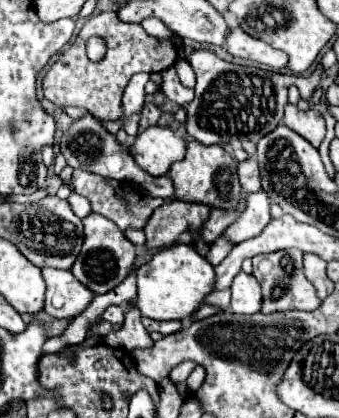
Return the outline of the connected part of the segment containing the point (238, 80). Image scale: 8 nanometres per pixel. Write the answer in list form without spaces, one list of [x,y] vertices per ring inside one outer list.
[[[200,49],[190,57],[190,65],[196,73],[196,97],[192,103],[184,105],[188,111],[188,135],[204,145],[228,143],[230,139],[248,139],[258,143],[266,133],[274,131],[282,121],[286,99],[286,89],[290,85],[306,89],[306,99],[312,97],[314,89],[322,79],[322,63],[310,77],[280,75],[264,71],[258,67],[242,67],[218,59],[212,51]]]

